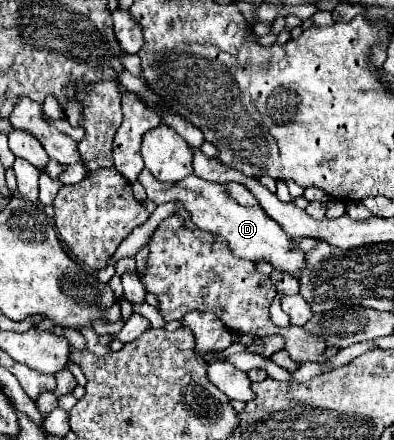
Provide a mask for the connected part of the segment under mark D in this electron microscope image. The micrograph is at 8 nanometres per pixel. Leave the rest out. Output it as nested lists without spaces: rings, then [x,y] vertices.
[[[147,170],[141,172],[139,176],[141,186],[147,190],[147,198],[153,200],[155,204],[163,204],[169,200],[181,200],[183,206],[191,208],[193,224],[205,232],[217,234],[229,242],[229,250],[243,260],[249,262],[269,262],[275,270],[285,272],[293,278],[299,278],[301,272],[305,270],[305,252],[281,232],[279,224],[273,224],[273,218],[265,216],[265,212],[259,206],[241,206],[233,198],[227,196],[225,186],[215,184],[215,182],[205,182],[191,174],[189,178],[177,182],[177,184],[161,184],[157,178],[149,176]]]

